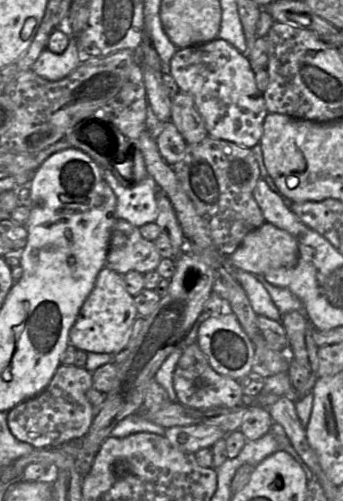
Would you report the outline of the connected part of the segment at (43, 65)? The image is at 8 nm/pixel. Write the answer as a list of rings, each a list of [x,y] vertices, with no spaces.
[[[71,37],[67,48],[61,54],[47,49],[42,51],[31,70],[44,79],[58,81],[74,71],[79,64],[80,50],[77,38]]]

